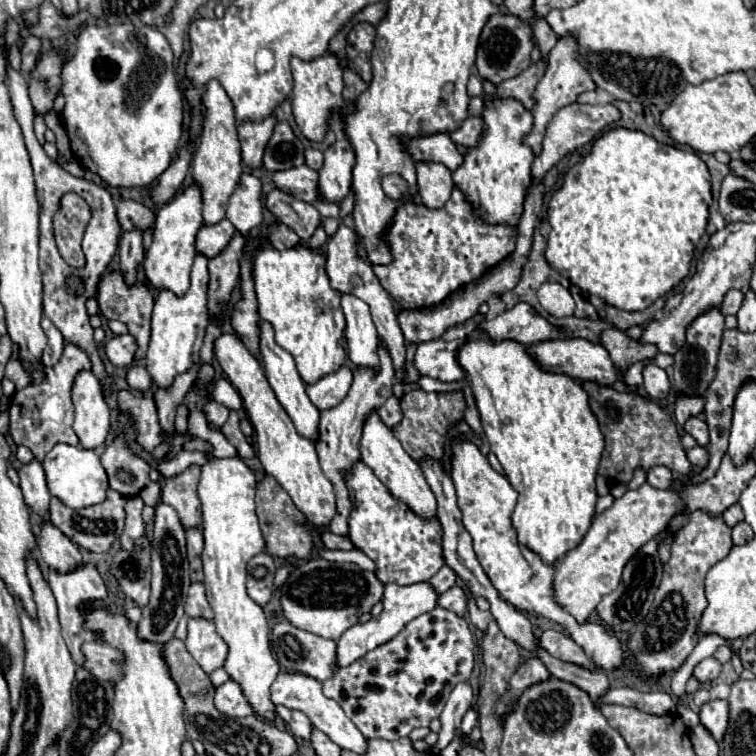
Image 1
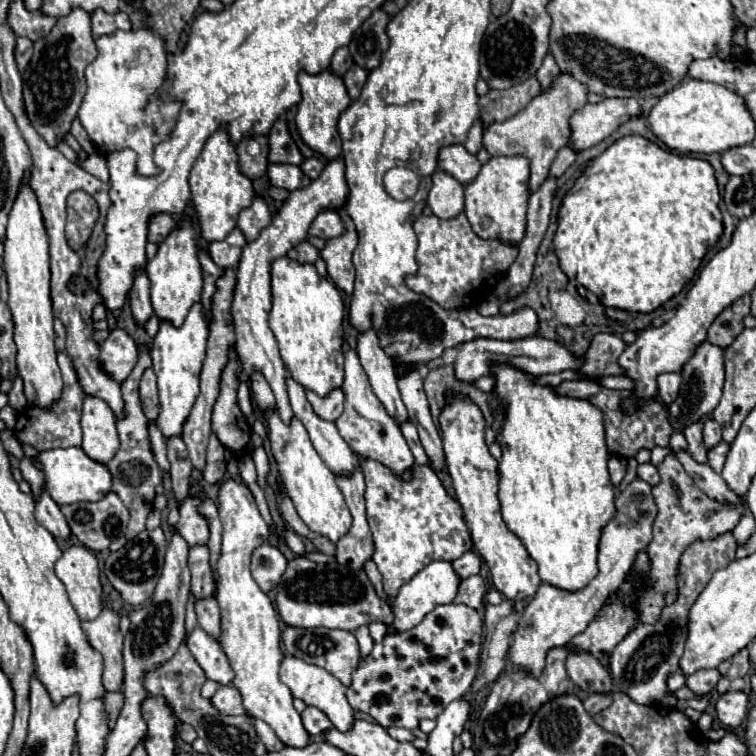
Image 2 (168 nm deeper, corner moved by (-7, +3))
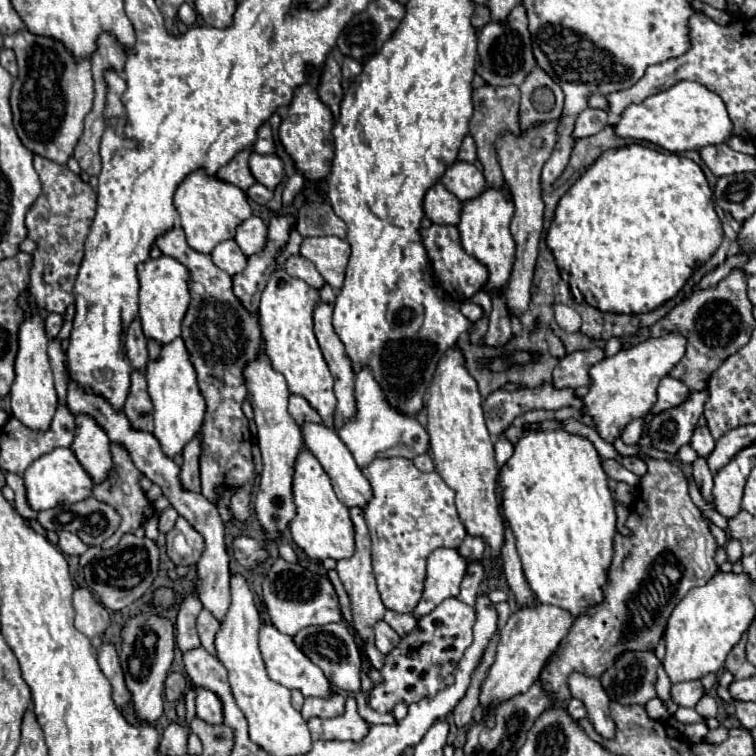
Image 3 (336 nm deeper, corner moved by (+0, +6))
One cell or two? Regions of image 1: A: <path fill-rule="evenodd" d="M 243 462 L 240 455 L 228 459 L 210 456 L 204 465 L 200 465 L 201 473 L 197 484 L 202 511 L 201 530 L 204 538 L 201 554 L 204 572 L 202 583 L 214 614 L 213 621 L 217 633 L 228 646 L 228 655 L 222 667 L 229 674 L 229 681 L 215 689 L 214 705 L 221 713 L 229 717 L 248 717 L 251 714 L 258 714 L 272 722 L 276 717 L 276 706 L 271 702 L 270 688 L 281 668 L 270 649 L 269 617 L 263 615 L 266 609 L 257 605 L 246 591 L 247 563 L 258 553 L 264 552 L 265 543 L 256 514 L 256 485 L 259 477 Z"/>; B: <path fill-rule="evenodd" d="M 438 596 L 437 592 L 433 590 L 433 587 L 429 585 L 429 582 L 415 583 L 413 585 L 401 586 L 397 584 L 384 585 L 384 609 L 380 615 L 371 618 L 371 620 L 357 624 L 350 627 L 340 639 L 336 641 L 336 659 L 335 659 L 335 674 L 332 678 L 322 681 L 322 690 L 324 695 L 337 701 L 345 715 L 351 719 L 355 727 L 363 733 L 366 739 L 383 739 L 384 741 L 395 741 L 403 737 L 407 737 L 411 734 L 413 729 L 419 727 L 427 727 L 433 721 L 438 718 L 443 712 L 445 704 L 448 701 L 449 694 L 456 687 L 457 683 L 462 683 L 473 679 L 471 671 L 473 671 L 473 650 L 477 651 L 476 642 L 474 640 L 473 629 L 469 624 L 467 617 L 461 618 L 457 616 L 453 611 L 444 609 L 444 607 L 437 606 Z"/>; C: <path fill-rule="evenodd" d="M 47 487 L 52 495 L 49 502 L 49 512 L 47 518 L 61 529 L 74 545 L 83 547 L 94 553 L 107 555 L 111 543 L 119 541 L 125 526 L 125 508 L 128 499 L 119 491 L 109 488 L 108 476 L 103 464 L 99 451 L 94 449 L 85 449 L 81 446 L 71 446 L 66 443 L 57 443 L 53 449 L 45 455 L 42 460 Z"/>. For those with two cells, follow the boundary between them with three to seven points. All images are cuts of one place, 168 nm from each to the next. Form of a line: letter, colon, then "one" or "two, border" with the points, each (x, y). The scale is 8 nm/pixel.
A: two, border (229, 678), (232, 678), (239, 685), (244, 697), (255, 713)
B: two, border (436, 606), (427, 612), (415, 616), (389, 640), (369, 650), (352, 663), (336, 668)
C: two, border (109, 488), (102, 501), (80, 508), (66, 506), (56, 496), (52, 496)

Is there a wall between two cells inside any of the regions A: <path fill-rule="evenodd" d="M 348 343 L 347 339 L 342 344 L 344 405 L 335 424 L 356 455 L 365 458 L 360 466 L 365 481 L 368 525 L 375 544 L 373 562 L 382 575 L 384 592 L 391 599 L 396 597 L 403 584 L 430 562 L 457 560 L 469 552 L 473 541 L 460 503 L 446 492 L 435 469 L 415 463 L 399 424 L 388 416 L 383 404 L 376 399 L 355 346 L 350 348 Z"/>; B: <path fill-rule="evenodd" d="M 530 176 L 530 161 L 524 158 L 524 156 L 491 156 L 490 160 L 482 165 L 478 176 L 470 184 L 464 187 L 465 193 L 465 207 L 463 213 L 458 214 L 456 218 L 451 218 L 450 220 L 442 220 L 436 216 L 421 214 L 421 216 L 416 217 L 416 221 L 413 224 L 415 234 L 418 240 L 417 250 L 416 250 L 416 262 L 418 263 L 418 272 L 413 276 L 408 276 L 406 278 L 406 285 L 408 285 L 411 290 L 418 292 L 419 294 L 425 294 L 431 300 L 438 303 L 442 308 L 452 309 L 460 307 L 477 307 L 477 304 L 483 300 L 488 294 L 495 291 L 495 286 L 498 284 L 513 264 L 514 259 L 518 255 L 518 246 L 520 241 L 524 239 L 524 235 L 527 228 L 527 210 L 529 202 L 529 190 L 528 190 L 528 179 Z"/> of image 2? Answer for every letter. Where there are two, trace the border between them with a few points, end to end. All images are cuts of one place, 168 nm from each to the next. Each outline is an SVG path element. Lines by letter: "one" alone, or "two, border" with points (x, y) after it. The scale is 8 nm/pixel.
A: two, border (365, 459), (376, 459), (404, 479), (409, 477), (410, 468), (415, 463)
B: two, border (463, 212), (469, 226), (478, 236), (484, 239), (497, 239), (503, 243), (517, 246)

